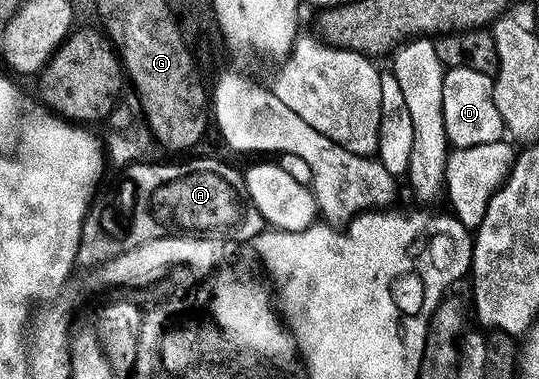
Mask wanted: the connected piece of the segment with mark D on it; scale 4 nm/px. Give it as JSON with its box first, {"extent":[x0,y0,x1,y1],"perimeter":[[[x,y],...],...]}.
{"extent":[443,68,506,150],"perimeter":[[[475,68],[446,69],[443,80],[443,124],[450,147],[459,150],[501,142],[506,128],[499,116],[499,108],[495,108],[493,78],[483,72],[475,72]]]}

